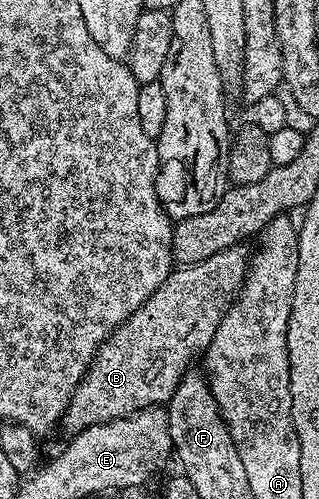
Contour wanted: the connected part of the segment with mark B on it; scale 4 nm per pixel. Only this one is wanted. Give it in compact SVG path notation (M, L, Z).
M243 243L234 245L232 248L222 250L218 254L210 254L202 262L193 264L182 264L173 267L172 273L100 344L96 355L92 357L92 364L85 372L80 384L74 390L74 394L68 403L68 409L64 412L62 428L68 434L75 434L86 430L90 426L98 426L110 422L114 418L128 416L143 408L167 405L168 399L174 394L174 390L187 372L190 370L192 359L201 357L207 352L214 334L228 305L236 299L244 280L248 277L248 266L250 263L250 252Z

